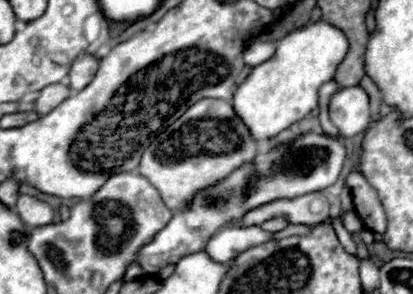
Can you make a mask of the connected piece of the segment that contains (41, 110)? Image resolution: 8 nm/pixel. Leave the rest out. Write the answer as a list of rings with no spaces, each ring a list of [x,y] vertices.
[[[54,83],[54,85],[48,85],[40,91],[40,97],[34,101],[34,111],[38,115],[48,115],[54,107],[58,107],[66,97],[70,95],[70,89],[68,85],[64,83]]]

